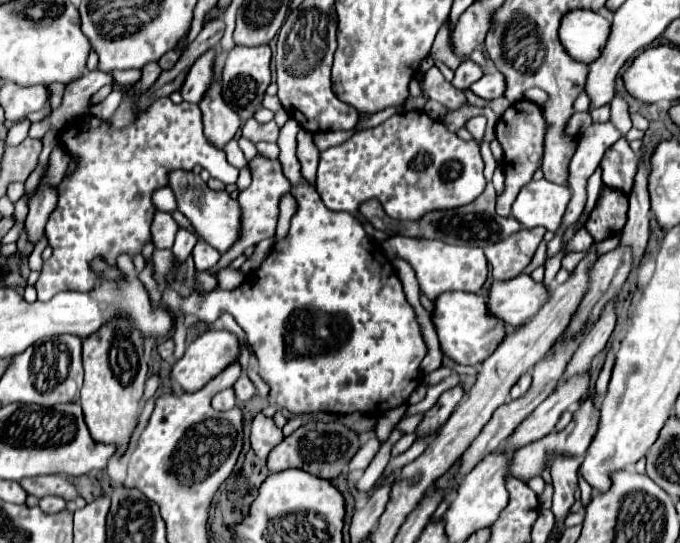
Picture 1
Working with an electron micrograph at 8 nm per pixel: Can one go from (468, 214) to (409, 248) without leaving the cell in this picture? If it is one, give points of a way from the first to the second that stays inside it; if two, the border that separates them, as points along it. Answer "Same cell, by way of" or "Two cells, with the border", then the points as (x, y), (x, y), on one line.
Two cells, with the border (389, 237), (394, 237), (395, 235), (402, 235), (403, 237), (410, 238), (439, 240), (443, 243), (448, 243), (451, 245), (480, 247), (484, 250)

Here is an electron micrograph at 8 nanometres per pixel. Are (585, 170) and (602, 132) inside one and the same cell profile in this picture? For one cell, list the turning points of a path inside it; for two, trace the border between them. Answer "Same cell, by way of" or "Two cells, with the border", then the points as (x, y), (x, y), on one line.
Same cell, by way of (595, 152)

